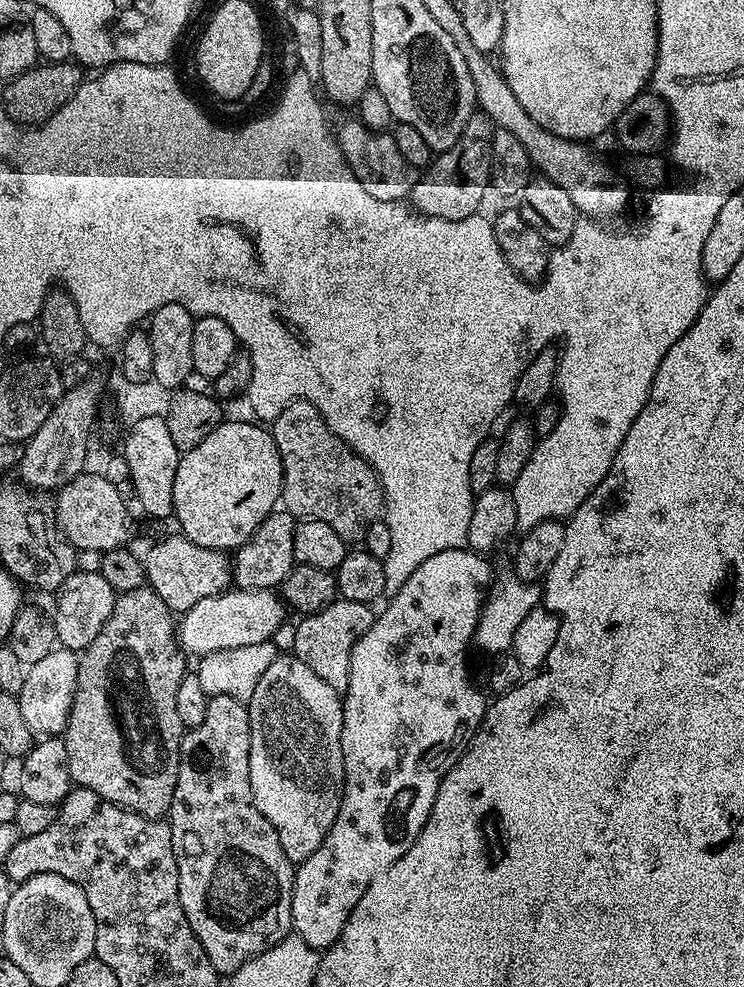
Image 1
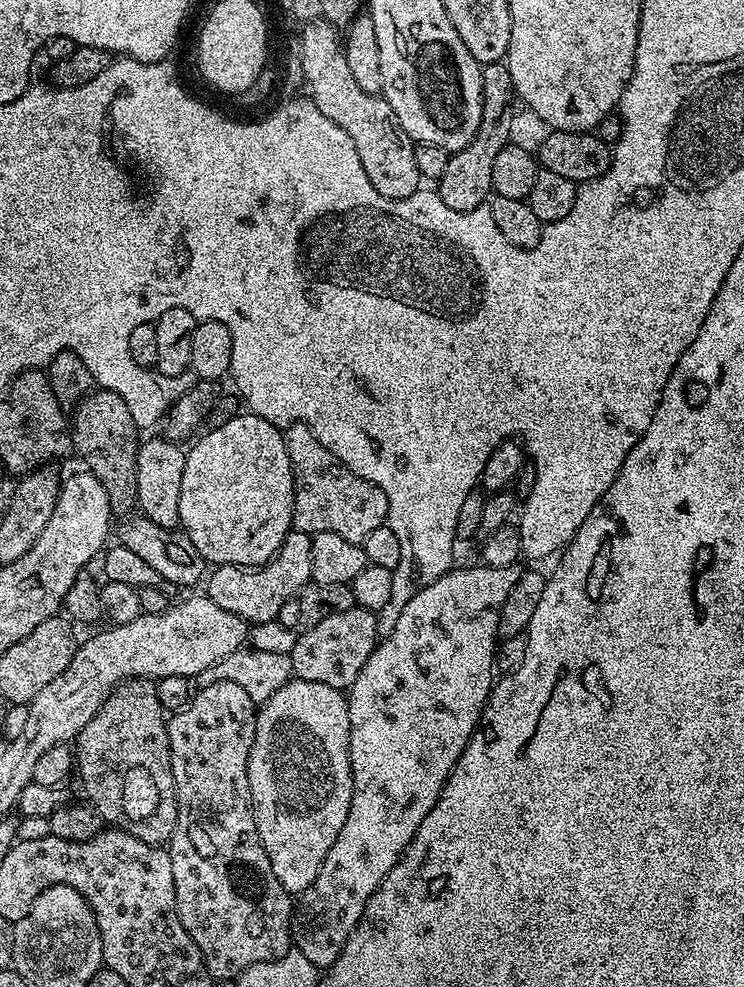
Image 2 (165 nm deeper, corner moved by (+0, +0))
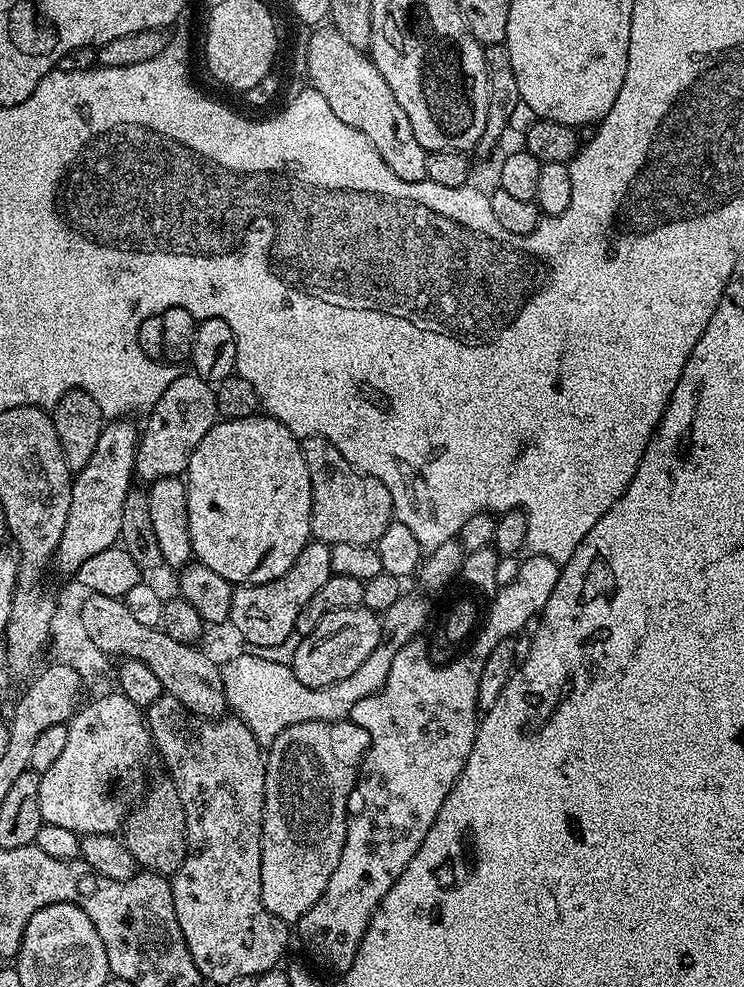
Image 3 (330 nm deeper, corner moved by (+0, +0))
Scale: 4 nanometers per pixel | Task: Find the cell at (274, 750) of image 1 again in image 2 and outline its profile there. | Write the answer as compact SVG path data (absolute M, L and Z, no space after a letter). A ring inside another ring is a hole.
M289 678L256 713L254 742L248 759L248 781L252 799L252 817L260 844L270 858L274 878L290 894L305 892L318 878L352 801L352 767L350 766L350 714L348 698L341 689Z

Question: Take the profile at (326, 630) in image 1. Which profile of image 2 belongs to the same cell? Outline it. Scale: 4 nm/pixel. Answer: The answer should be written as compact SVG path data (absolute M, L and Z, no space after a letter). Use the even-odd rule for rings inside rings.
M358 607L342 610L342 614L330 614L330 618L322 618L318 626L306 629L293 640L296 641L290 647L290 668L295 679L322 682L322 686L348 690L358 674L362 674L366 658L370 658L378 643L376 613Z

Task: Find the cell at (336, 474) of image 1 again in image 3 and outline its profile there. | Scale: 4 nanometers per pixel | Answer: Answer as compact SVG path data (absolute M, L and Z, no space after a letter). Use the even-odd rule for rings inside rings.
M306 436L300 440L302 458L306 458L306 470L310 470L310 486L312 487L312 539L321 540L329 546L350 542L350 546L362 546L363 544L376 545L378 538L386 531L394 519L390 490L378 482L378 478L365 476L359 472L324 436Z

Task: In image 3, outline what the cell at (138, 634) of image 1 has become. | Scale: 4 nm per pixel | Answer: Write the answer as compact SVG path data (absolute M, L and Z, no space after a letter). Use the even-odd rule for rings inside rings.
M163 778L156 785L149 787L142 797L142 803L129 812L124 821L122 839L137 865L145 872L157 872L160 876L172 877L182 866L188 856L188 835L186 834L186 814L182 810L182 798L178 798L178 790L171 779Z

